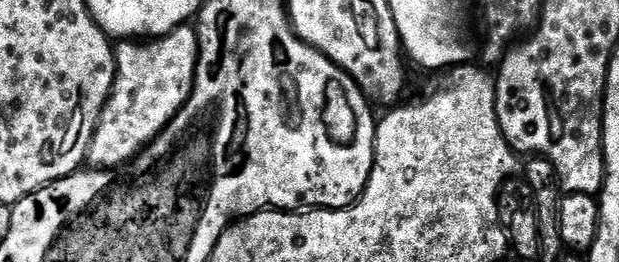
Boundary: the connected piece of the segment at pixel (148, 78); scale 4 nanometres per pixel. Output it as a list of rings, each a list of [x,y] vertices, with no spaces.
[[[185,24],[151,40],[124,40],[115,47],[116,82],[112,86],[112,94],[100,113],[92,143],[88,149],[87,165],[92,168],[120,168],[131,162],[146,146],[168,126],[168,121],[184,107],[184,101],[190,96],[196,61],[200,55],[200,45],[196,39],[196,31]]]

